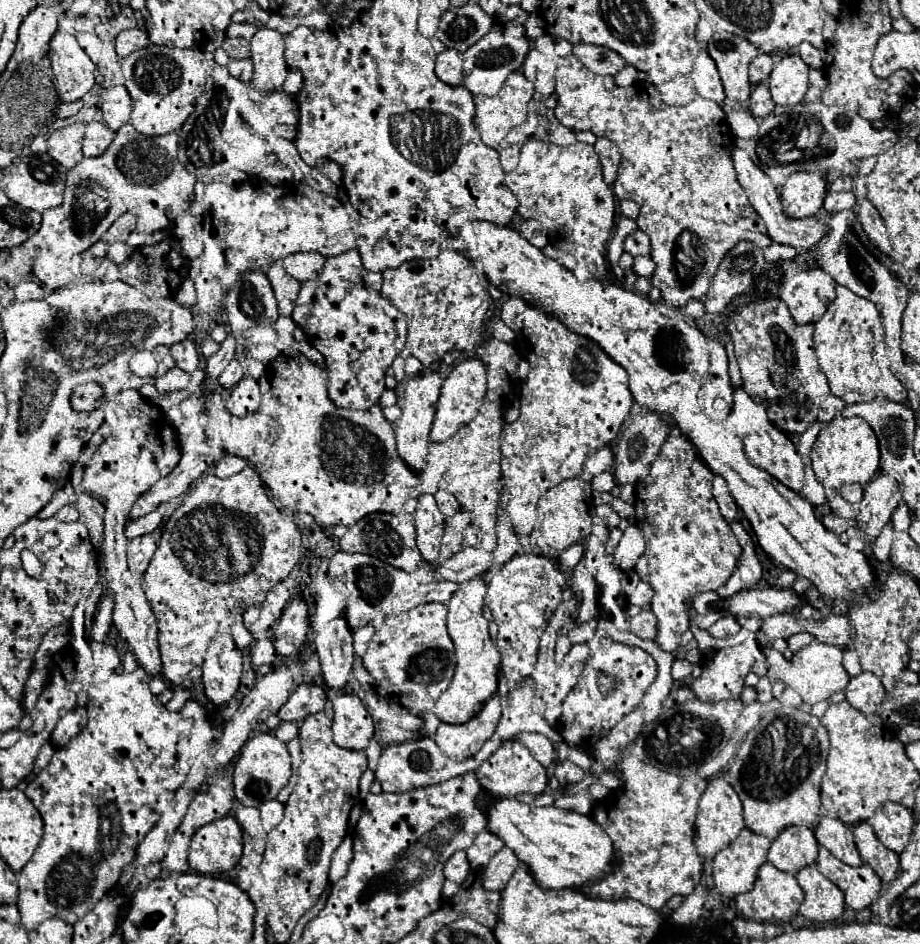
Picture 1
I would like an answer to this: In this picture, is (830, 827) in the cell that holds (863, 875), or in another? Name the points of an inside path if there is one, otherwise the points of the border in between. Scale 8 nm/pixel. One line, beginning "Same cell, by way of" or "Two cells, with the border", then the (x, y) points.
Two cells, with the border (820, 847), (827, 848), (831, 854), (834, 854), (841, 862), (845, 862), (849, 866), (858, 866), (862, 862)

